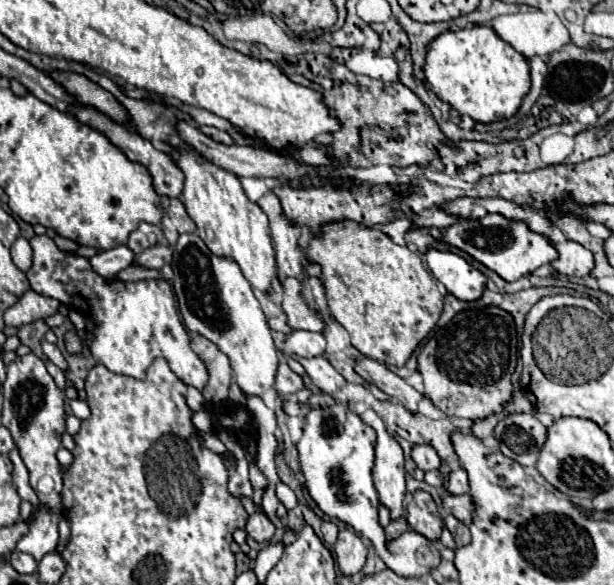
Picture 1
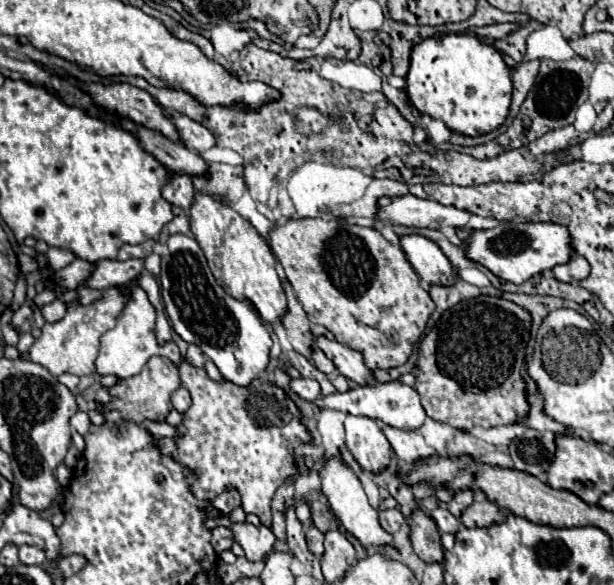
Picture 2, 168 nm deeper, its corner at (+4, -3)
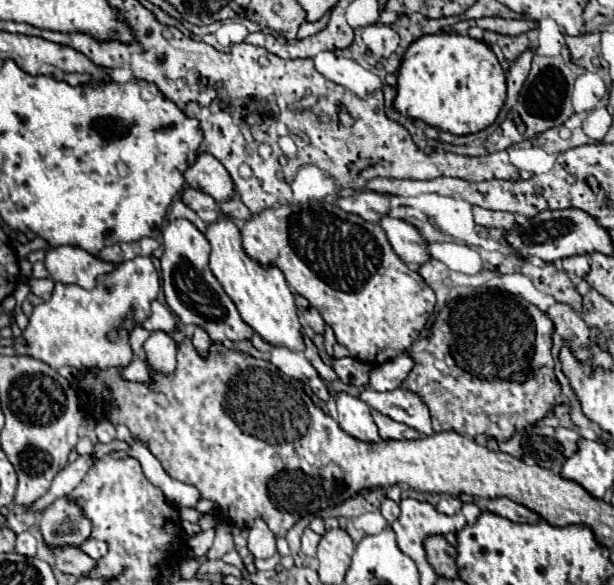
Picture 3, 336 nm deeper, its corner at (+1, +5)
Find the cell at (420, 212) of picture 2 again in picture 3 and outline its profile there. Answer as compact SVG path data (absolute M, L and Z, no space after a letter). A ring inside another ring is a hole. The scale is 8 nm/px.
M357 192L353 196L339 198L335 204L349 214L359 214L367 222L379 222L379 218L389 212L389 200L375 192Z

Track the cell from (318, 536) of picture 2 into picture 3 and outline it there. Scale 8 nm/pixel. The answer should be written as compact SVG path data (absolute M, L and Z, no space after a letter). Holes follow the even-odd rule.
M305 530L303 532L303 536L301 536L301 552L305 554L305 556L309 556L309 558L315 558L315 554L317 554L317 544L319 544L319 534L315 534L313 530Z

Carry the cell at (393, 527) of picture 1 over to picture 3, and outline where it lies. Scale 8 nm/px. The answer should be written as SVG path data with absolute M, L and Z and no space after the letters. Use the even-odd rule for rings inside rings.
M385 498L385 502L381 504L381 514L383 514L383 518L385 518L389 524L395 522L395 518L399 516L399 504L393 502L393 500L389 500L389 498Z

